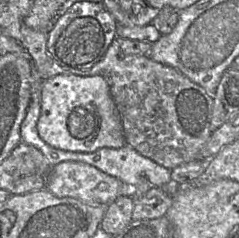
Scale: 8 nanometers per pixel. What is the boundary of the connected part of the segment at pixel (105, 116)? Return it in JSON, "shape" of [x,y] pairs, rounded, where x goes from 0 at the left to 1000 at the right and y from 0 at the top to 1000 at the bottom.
{"shape":[[[251,311],[192,336],[172,382],[172,479],[155,517],[163,571],[201,609],[293,639],[381,643],[418,622],[506,622],[527,605],[502,475],[448,340],[418,315]]]}

